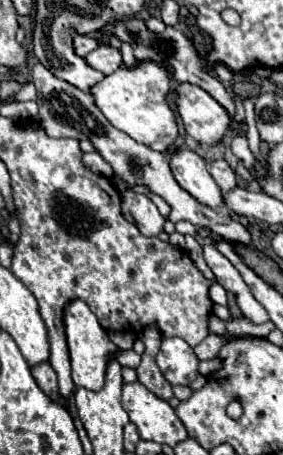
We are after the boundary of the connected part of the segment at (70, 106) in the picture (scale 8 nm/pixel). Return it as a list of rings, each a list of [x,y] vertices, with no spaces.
[[[39,62],[31,70],[31,82],[35,84],[37,96],[41,100],[41,104],[39,104],[39,126],[51,138],[77,138],[77,140],[81,140],[83,136],[89,138],[93,142],[95,150],[113,166],[115,176],[121,176],[131,186],[133,184],[145,184],[149,190],[159,194],[171,206],[171,214],[169,214],[171,222],[189,220],[195,226],[209,228],[211,232],[227,238],[233,244],[245,244],[245,246],[251,244],[251,234],[249,234],[249,230],[243,224],[233,220],[229,214],[223,214],[223,212],[213,210],[213,208],[205,208],[205,204],[197,204],[197,200],[193,200],[193,196],[189,196],[189,192],[185,192],[173,180],[173,174],[171,174],[171,168],[169,168],[169,160],[167,160],[165,154],[151,150],[149,146],[135,142],[125,132],[113,128],[107,122],[107,118],[99,112],[99,108],[95,106],[93,96],[89,96],[87,92],[71,86],[65,80],[59,80],[57,76],[53,76]]]

